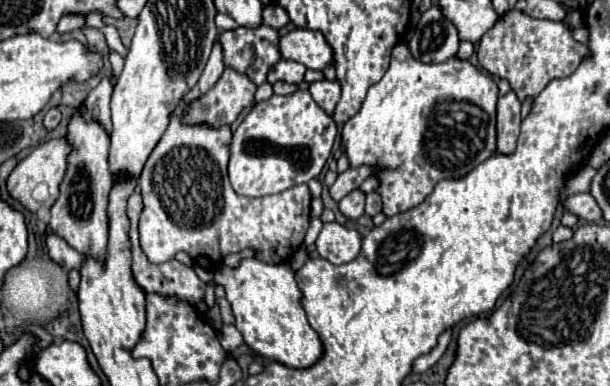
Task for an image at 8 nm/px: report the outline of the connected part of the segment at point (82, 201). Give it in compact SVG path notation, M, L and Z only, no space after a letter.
M78 113L72 115L68 125L68 139L72 139L72 147L76 147L76 151L68 157L68 173L60 185L60 197L50 209L50 229L78 253L104 261L108 245L108 195L114 185L108 169L110 139L100 123L88 123Z

